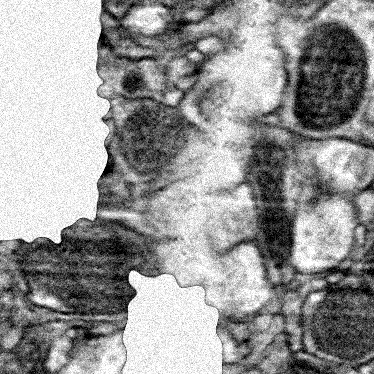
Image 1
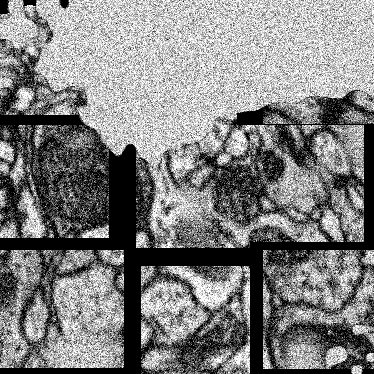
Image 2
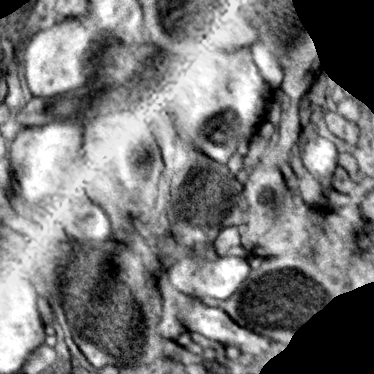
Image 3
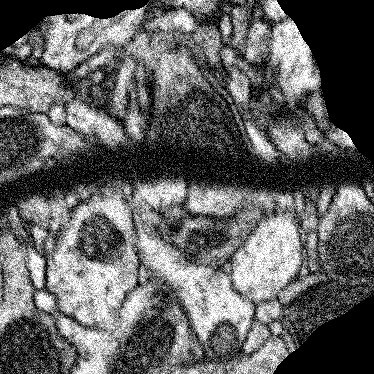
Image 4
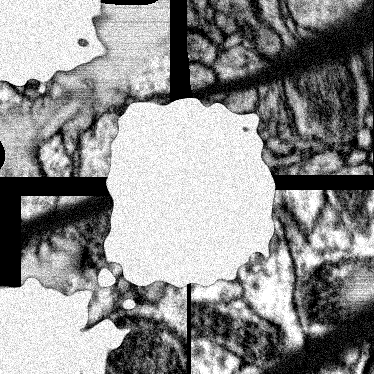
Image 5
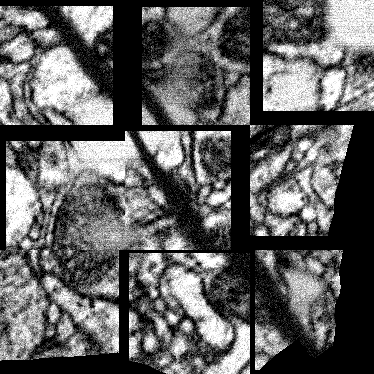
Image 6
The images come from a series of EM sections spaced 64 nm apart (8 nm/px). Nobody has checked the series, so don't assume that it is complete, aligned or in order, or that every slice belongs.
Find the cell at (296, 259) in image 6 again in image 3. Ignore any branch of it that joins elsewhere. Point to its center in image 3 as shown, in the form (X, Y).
(352, 213)

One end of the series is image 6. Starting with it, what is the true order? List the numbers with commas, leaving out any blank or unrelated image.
6, 3, 1, 5, 2, 4

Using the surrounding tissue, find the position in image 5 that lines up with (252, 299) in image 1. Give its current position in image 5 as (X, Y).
(102, 135)

